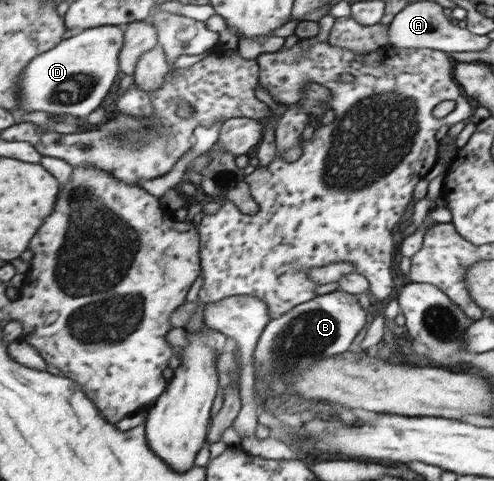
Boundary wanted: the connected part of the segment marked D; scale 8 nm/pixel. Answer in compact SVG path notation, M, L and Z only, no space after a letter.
M105 25L84 29L75 36L63 39L53 50L41 53L21 77L19 94L22 112L43 110L55 118L65 113L82 122L113 98L111 90L122 71L121 53L126 42L126 26Z

